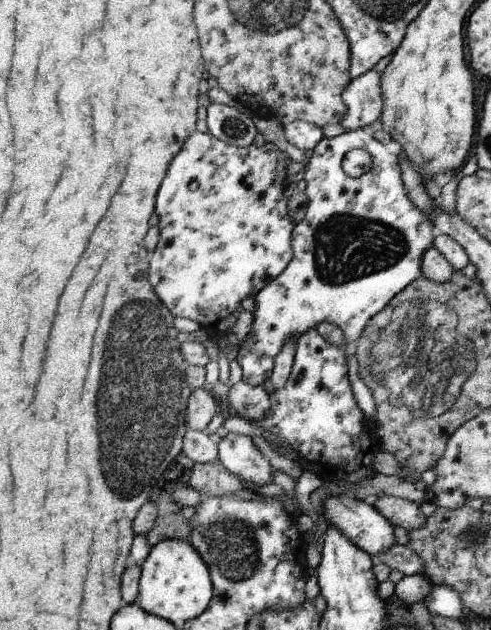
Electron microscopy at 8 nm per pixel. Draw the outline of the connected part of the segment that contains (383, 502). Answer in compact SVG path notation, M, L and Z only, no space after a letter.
M378 495L373 498L371 505L394 526L408 531L421 528L427 521L418 503L397 496Z

